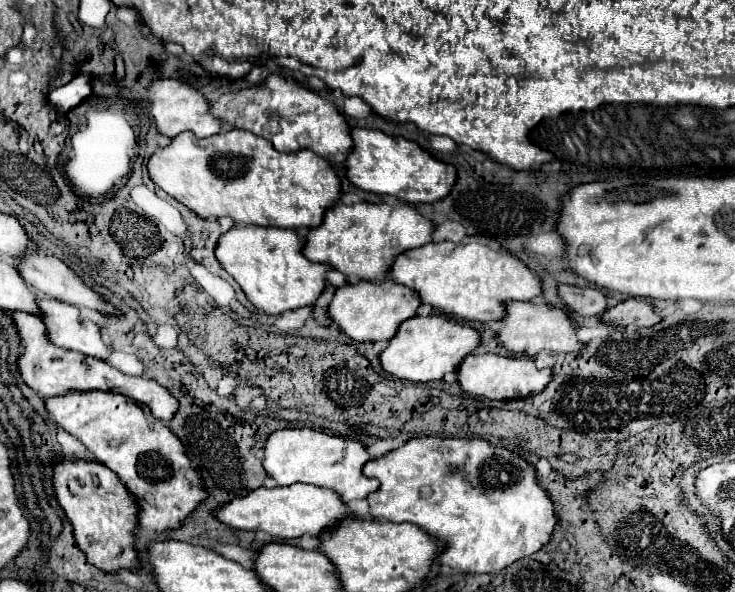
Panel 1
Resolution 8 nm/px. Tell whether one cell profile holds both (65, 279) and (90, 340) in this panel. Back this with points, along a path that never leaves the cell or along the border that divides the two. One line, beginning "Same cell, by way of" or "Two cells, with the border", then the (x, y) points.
Two cells, with the border (37, 295), (47, 295), (52, 299), (73, 304), (76, 307), (87, 307), (92, 311), (97, 311), (104, 317)

